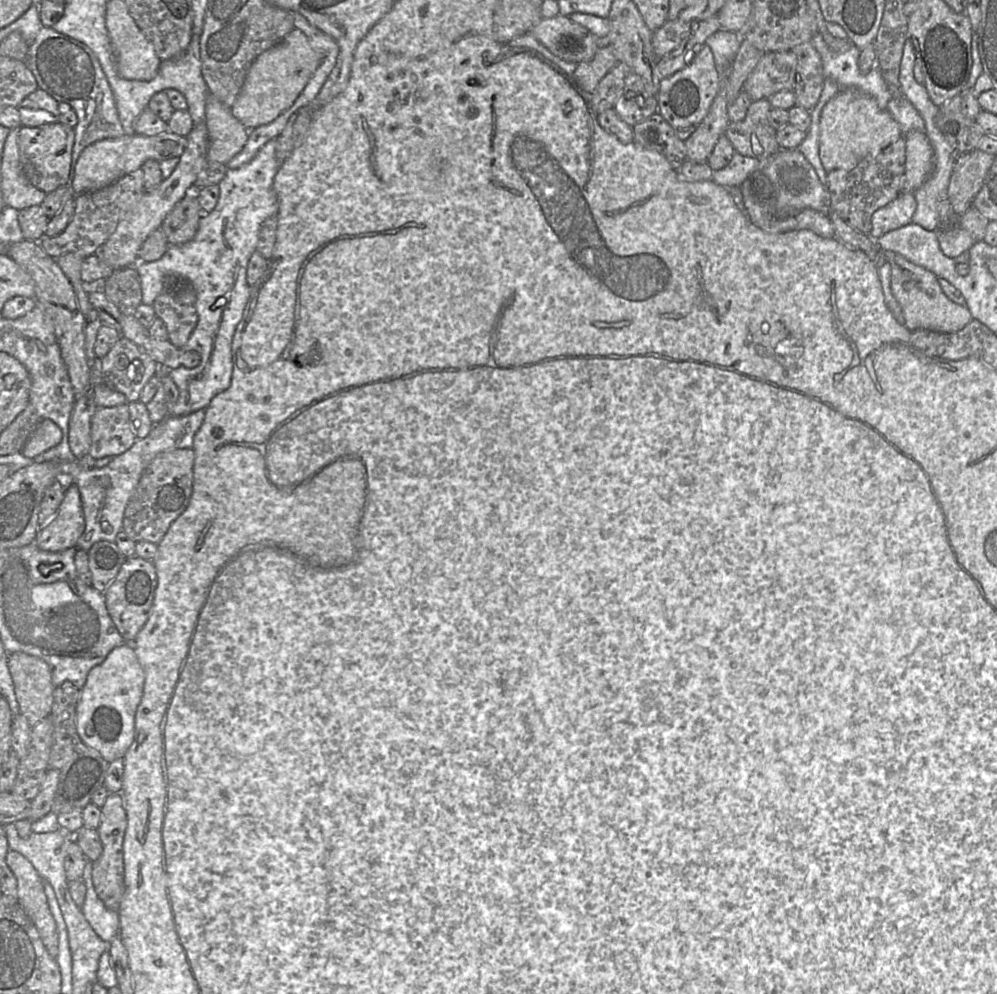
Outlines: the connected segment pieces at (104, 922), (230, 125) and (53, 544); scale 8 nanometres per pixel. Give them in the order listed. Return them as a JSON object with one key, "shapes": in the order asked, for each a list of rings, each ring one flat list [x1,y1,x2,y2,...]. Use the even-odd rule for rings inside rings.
{"shapes":[[[87,860,83,881,86,885,86,896,82,906,83,914,96,934,106,943,119,936,120,922,118,912,112,911,98,897,93,885,92,864]],[[209,92,206,96,205,121,209,140,207,157,227,165,243,149,249,129,233,116,231,108]],[[68,483,57,512,39,528,35,543,43,551,59,552,76,547,84,529,85,520,79,489,75,484]]]}

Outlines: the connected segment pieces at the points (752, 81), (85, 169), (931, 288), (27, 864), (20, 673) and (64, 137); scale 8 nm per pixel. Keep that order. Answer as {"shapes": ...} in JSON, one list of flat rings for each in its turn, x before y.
{"shapes":[[[791,51,766,52,745,80,742,89,752,101,770,98,781,90,794,90,797,57]],[[161,132,155,136,132,134,117,138,107,138,87,146,79,155,75,166,74,178,70,185,74,195,92,192,114,183,122,176,133,172,143,165,146,160,162,161,180,157,187,145,187,139,171,132]],[[886,251,883,254,891,265,892,294,902,309,904,326,910,331,923,329,952,333,961,330,973,319,966,305,959,305,945,295,933,272,910,262,896,252]],[[9,850,6,863,17,879,18,899,36,926,49,954,58,954,58,931,44,891,43,879,32,863,17,851]],[[24,652,8,654,7,661,19,712,34,727,51,713,55,686,50,667,41,658]],[[60,122,36,127,21,126,19,128,20,162,27,179,36,188,47,194,59,186,68,184,74,137,74,129]]]}

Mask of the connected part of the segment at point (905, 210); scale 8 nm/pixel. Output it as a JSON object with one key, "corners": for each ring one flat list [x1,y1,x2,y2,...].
{"corners":[[914,193,899,194,894,200,873,213,870,236,876,240,891,230,910,224,916,207]]}

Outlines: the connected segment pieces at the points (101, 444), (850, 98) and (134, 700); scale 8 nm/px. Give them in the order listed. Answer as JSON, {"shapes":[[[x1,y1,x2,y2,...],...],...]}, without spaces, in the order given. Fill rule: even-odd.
{"shapes":[[[126,404,97,407,90,421,88,454,95,460,115,457,127,451,137,439]],[[844,88,823,107,820,116,819,155,826,172,836,169,851,170,869,155,876,154,902,136,891,113,879,108,876,100,855,88]],[[133,643,115,647,99,665,94,666,87,675,85,685,76,707,76,729,81,740,100,752,107,762,123,759,134,739,135,714,141,701,145,682,145,672,141,667]]]}

